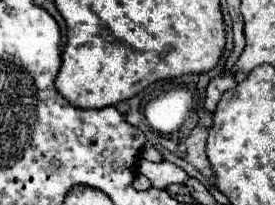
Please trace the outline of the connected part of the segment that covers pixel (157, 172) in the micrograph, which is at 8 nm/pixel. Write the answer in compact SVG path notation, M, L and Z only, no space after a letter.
M140 160L138 164L138 172L144 174L154 188L166 188L168 184L184 184L186 182L186 172L170 162L148 162L148 160Z

